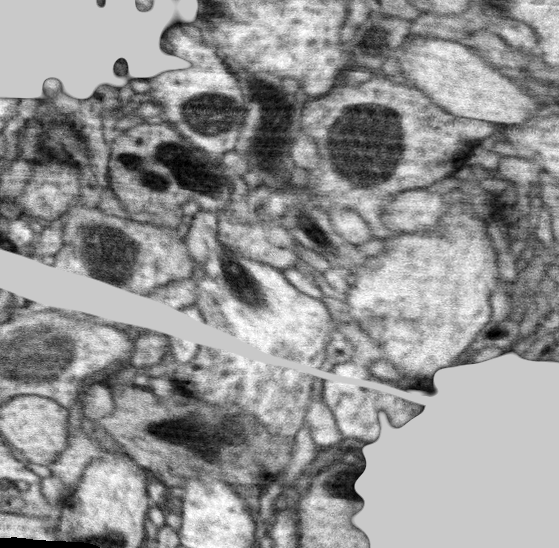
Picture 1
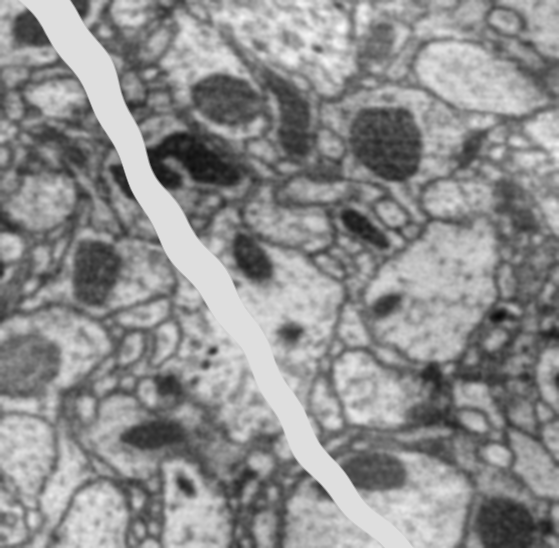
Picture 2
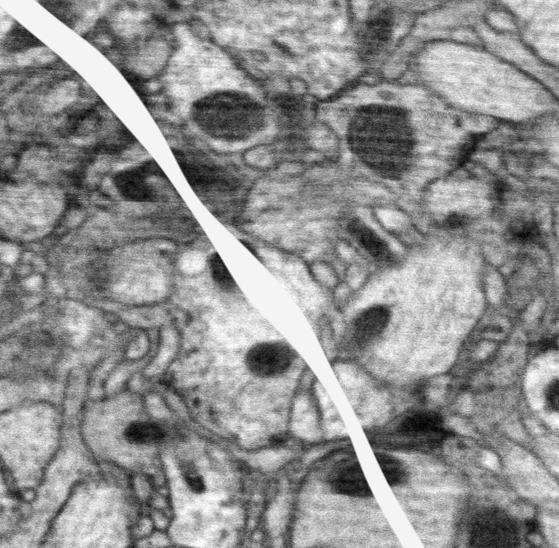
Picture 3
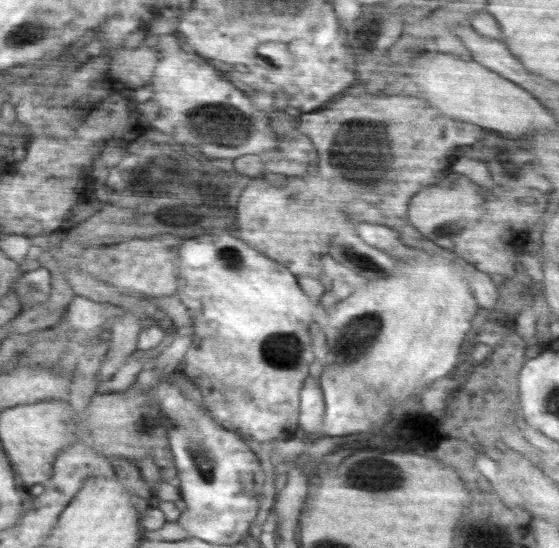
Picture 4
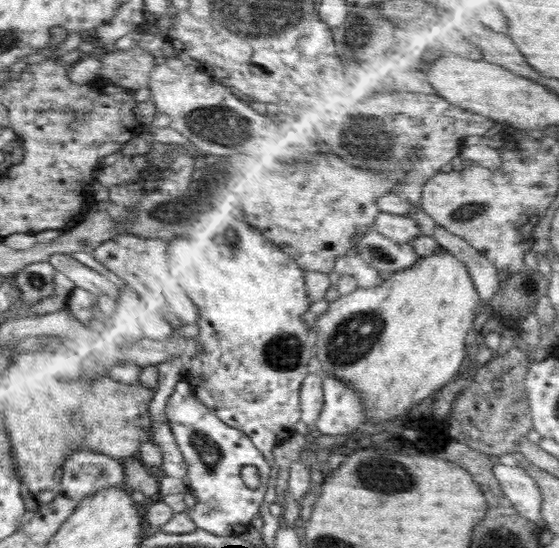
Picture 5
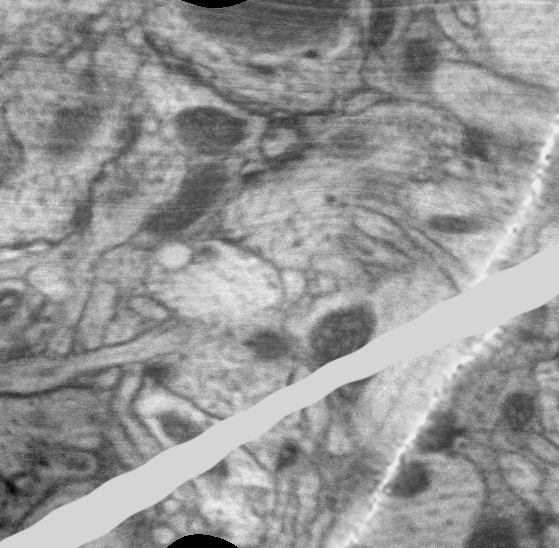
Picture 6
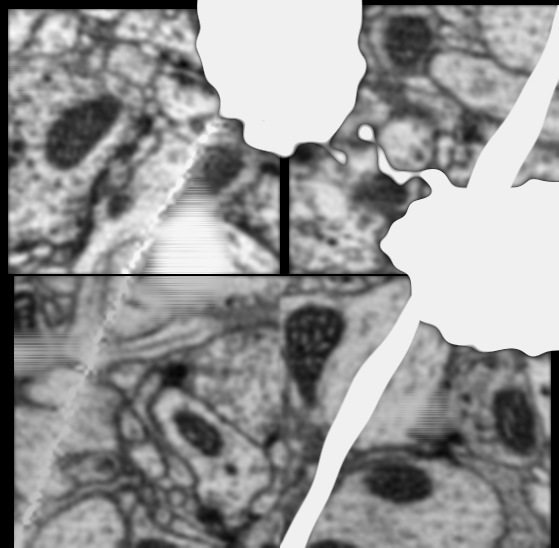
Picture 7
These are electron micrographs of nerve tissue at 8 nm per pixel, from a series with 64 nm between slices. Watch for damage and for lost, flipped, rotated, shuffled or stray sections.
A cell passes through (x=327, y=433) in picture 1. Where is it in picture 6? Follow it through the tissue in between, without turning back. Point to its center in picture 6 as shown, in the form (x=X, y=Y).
(x=317, y=415)

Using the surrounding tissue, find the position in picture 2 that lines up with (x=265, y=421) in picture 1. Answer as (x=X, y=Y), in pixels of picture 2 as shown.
(x=247, y=415)

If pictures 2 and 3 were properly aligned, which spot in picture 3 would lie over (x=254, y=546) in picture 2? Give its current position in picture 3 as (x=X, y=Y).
(x=265, y=541)

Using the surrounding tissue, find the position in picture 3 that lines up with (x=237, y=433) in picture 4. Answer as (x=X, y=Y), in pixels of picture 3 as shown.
(x=224, y=443)

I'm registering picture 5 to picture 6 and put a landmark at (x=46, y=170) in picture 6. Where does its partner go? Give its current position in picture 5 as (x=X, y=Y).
(x=48, y=162)

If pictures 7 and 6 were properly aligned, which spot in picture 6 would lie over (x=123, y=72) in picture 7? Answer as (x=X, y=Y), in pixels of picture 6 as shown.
(x=112, y=65)

